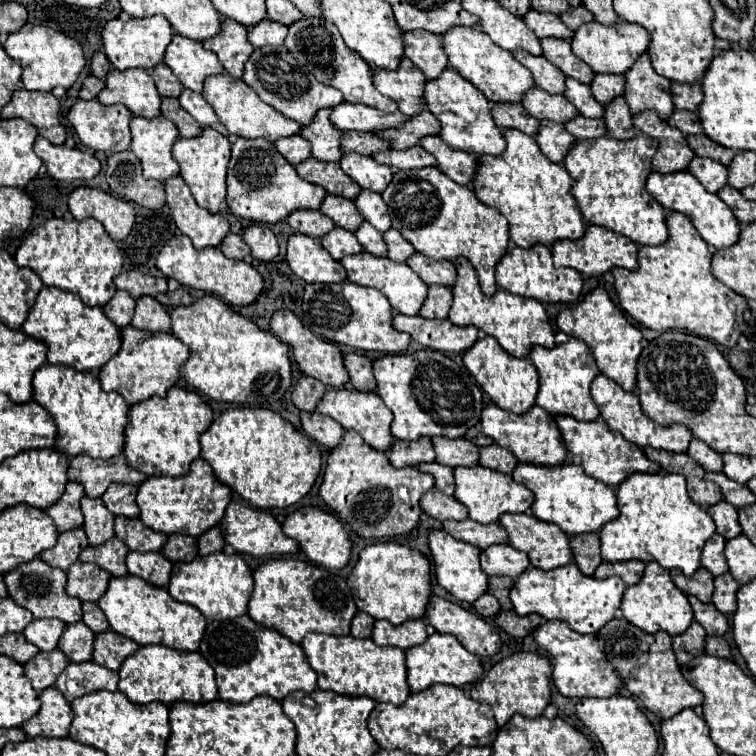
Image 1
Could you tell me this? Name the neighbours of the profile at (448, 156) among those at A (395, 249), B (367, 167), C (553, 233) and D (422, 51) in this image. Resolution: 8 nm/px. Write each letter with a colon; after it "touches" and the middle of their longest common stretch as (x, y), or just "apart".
A: apart
B: apart
C: touches (476, 171)
D: apart

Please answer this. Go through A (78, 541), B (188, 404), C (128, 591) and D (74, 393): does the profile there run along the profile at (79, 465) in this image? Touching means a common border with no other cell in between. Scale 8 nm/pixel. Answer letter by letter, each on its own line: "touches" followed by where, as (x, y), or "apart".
A: apart
B: touches (134, 467)
C: apart
D: touches (98, 457)

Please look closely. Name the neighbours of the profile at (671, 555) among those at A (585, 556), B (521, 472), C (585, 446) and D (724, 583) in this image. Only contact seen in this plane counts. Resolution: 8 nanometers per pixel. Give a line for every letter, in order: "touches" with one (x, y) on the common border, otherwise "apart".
A: touches (600, 546)
B: touches (618, 509)
C: touches (637, 473)
D: apart

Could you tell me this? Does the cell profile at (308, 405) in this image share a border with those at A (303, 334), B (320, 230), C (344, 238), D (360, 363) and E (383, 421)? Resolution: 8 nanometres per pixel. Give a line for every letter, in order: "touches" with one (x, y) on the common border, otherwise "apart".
A: touches (316, 379)
B: apart
C: apart
D: apart
E: touches (320, 399)

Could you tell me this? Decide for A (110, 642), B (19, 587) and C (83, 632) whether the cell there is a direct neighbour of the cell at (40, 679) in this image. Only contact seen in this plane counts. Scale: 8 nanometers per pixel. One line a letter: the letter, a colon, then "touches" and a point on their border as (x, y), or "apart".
A: apart
B: apart
C: touches (64, 653)

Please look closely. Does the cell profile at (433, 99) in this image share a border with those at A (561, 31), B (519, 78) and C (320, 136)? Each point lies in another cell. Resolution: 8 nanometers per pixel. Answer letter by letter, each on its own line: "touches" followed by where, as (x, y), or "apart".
A: apart
B: touches (471, 83)
C: apart

